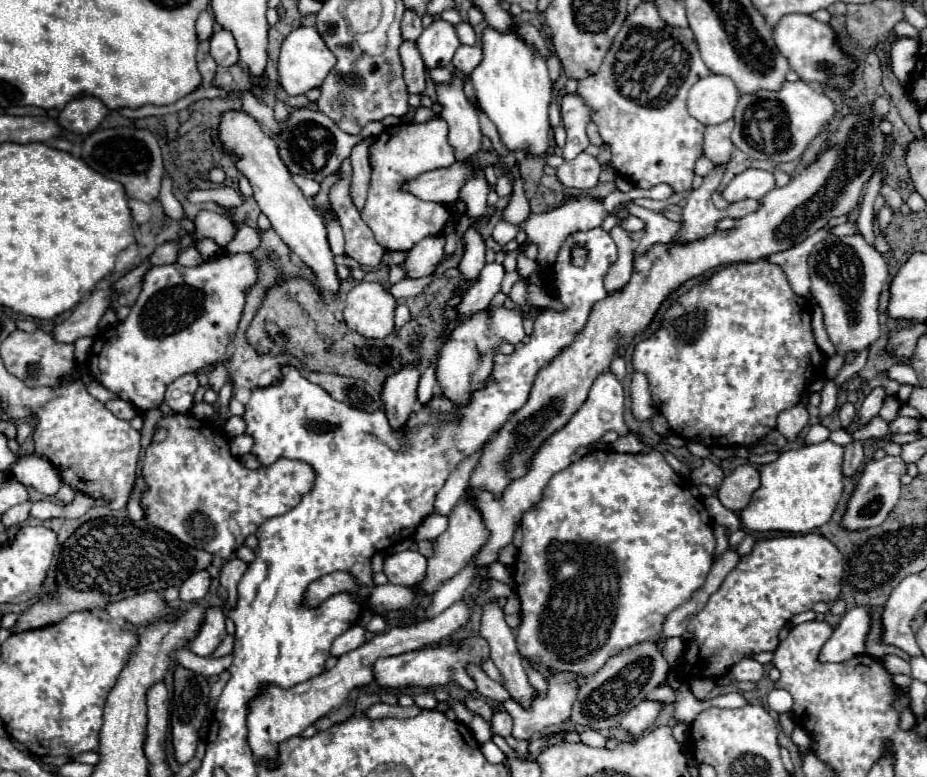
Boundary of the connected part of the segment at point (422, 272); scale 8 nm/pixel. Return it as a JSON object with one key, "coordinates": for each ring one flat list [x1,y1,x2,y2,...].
{"coordinates":[[429,235,423,241,419,241,411,251,407,251,407,259,399,265,407,273,407,279,433,275,445,255,443,245,445,245,445,237]]}

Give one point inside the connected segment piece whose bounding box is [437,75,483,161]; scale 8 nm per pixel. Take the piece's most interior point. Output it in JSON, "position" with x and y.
{"position":[465,137]}

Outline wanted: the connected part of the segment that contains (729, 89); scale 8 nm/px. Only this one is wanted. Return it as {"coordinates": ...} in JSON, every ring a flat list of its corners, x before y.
{"coordinates":[[709,75,691,87,687,107,703,125,719,125,733,117,737,101,739,91,729,77]]}

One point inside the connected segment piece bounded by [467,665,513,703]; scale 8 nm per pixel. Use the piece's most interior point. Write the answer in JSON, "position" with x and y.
{"position":[487,687]}

